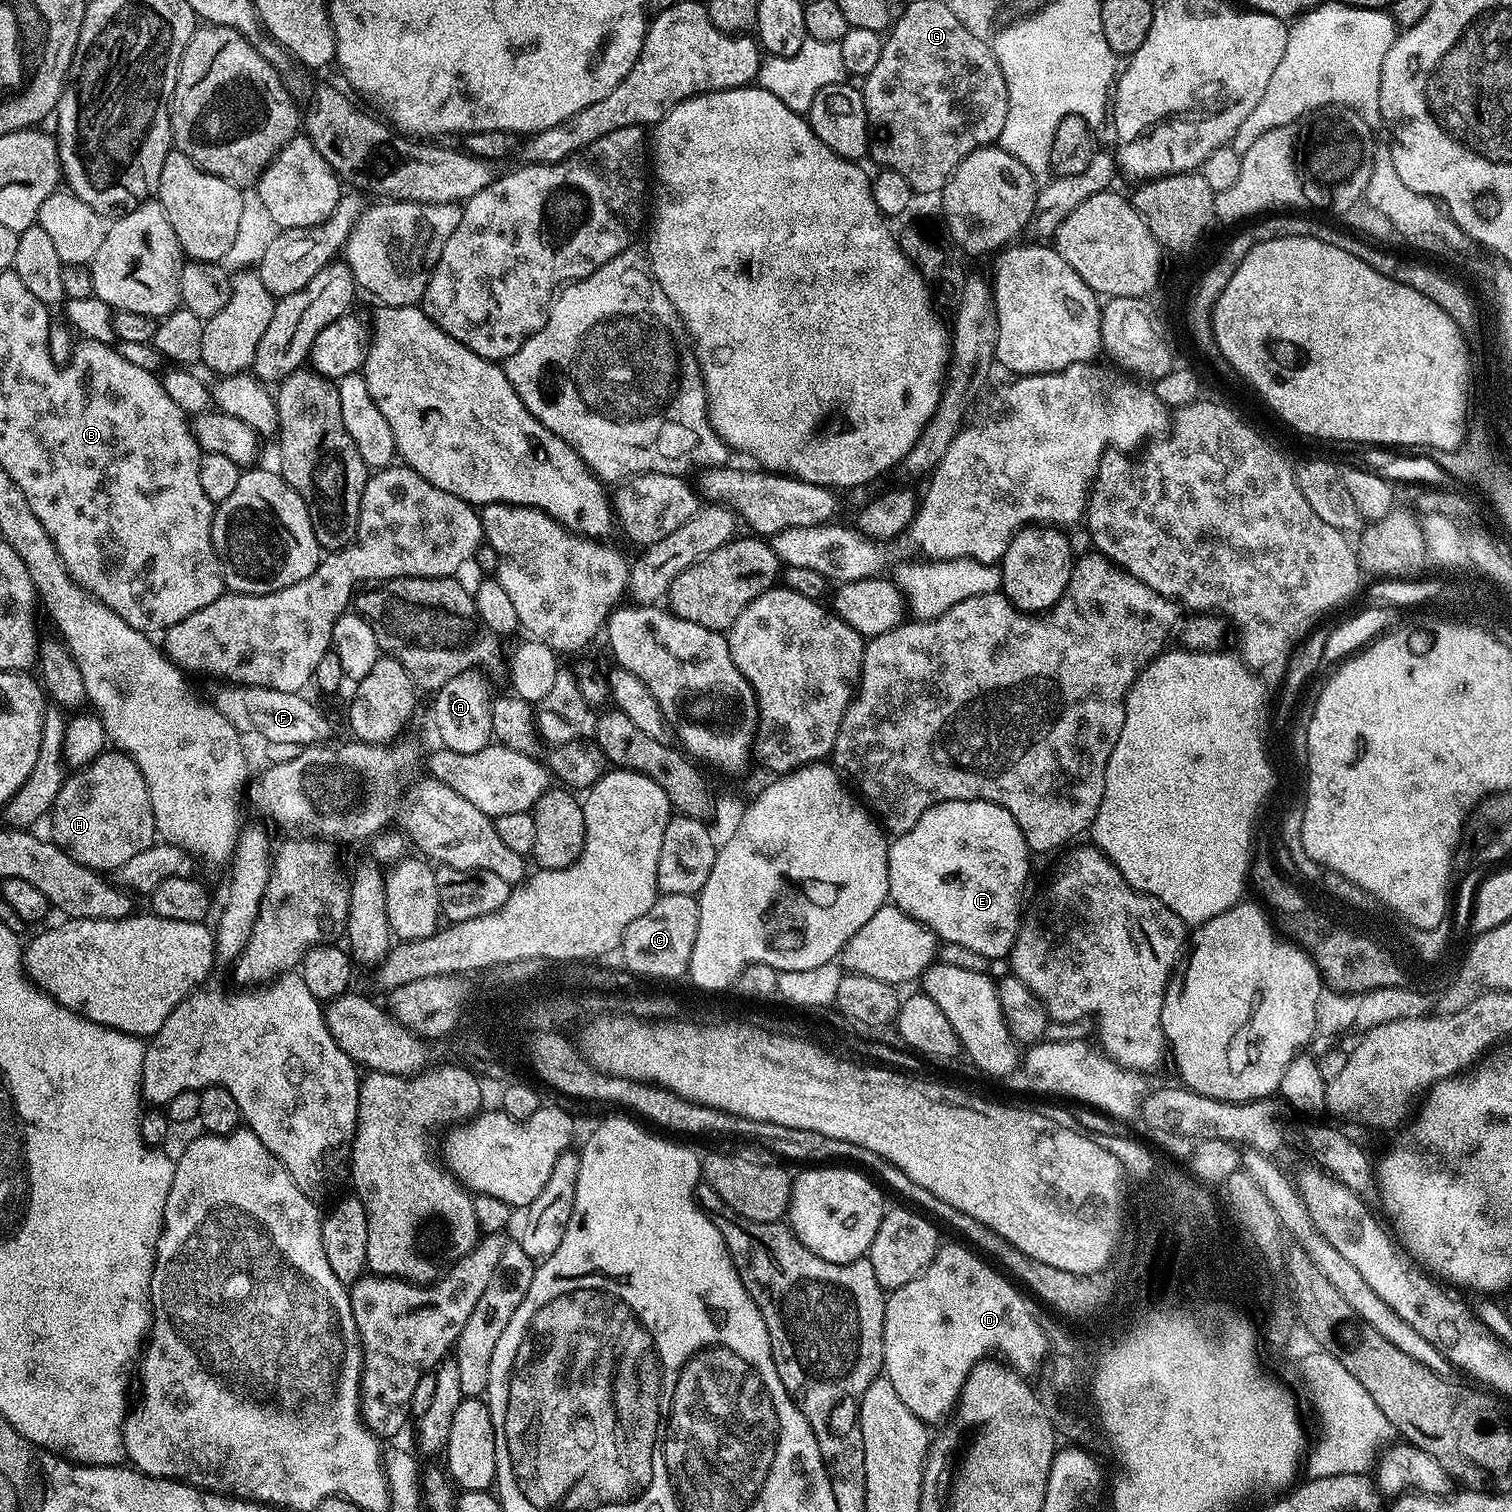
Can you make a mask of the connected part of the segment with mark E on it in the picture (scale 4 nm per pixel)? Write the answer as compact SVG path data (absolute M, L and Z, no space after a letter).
M951 800L930 806L910 830L888 845L888 894L891 903L926 925L945 944L966 946L990 962L1009 955L1022 923L1020 899L1028 884L1028 843L1010 810L985 800Z

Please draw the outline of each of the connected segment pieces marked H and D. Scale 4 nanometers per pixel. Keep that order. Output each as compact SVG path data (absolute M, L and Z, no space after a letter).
M105 750L94 763L73 771L60 787L60 793L52 803L50 821L52 833L50 839L70 858L77 860L82 866L93 868L101 874L111 873L120 868L127 859L134 858L142 850L148 849L156 840L156 823L153 807L150 806L149 790L141 771L131 756L118 750Z
M948 1244L936 1249L936 1256L930 1262L930 1266L926 1266L926 1270L922 1270L922 1274L918 1274L918 1278L914 1278L910 1282L906 1282L906 1286L891 1289L887 1293L884 1302L884 1366L883 1375L888 1377L890 1386L894 1386L894 1391L898 1393L898 1398L902 1398L902 1403L910 1410L910 1414L914 1414L919 1420L925 1422L933 1422L932 1420L943 1421L955 1409L956 1401L960 1398L960 1391L966 1382L966 1378L970 1374L970 1370L975 1364L979 1364L989 1354L997 1348L998 1351L1004 1352L1007 1357L1005 1359L1016 1369L1025 1370L1024 1368L1039 1369L1045 1356L1048 1353L1046 1334L1044 1334L1037 1320L1037 1313L1032 1313L1030 1305L1024 1301L1025 1293L1003 1271L995 1272L991 1268L993 1265L987 1259L981 1258L971 1247L960 1244Z

